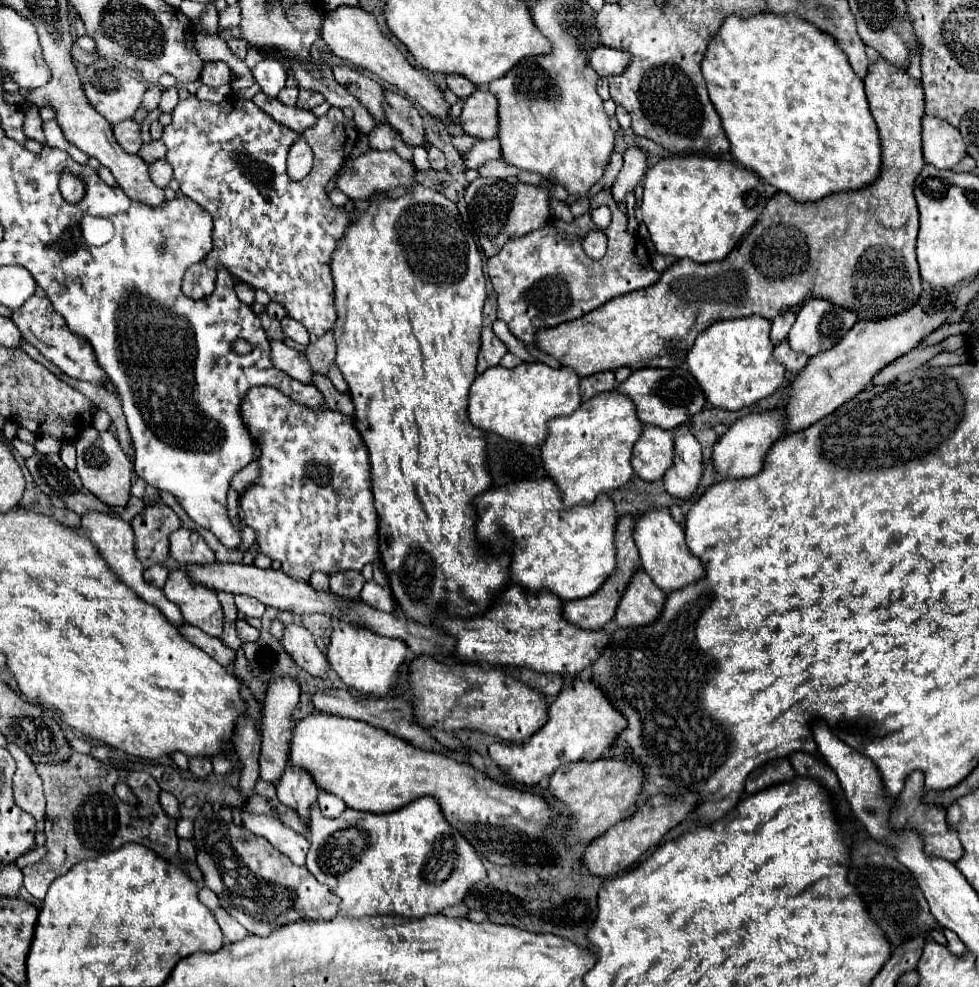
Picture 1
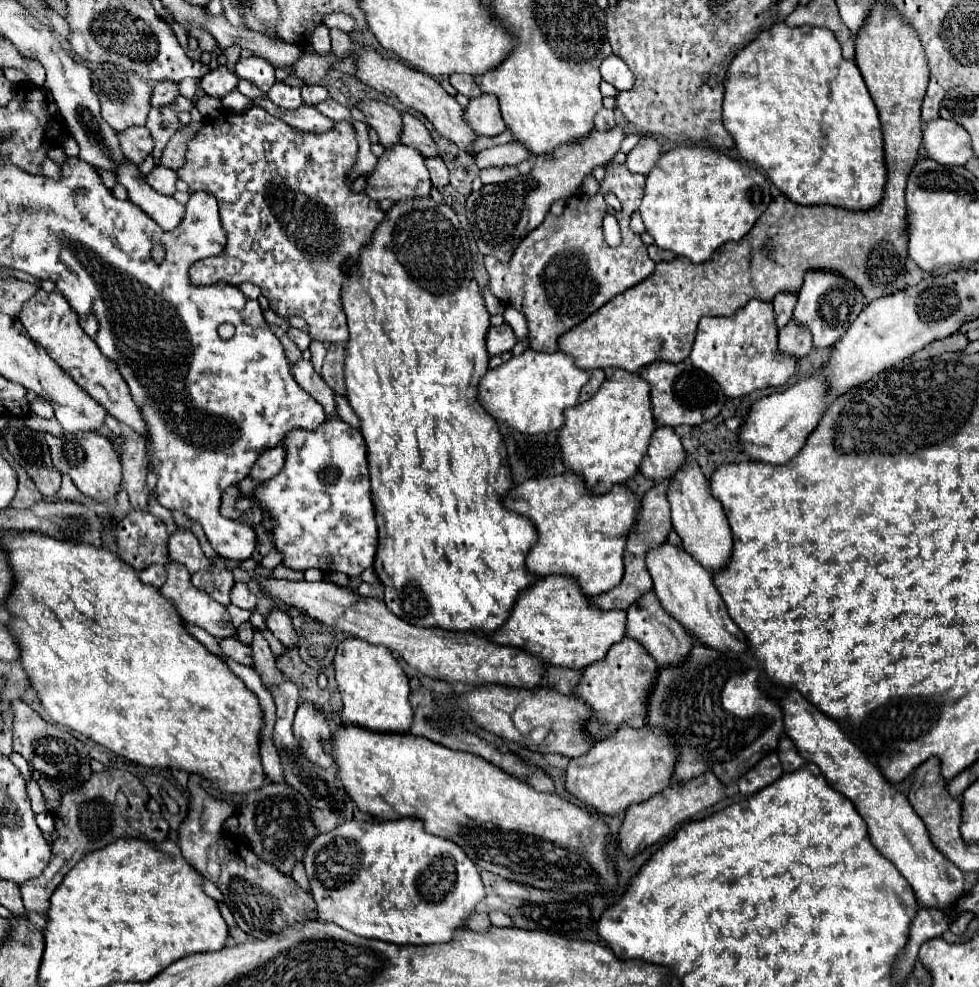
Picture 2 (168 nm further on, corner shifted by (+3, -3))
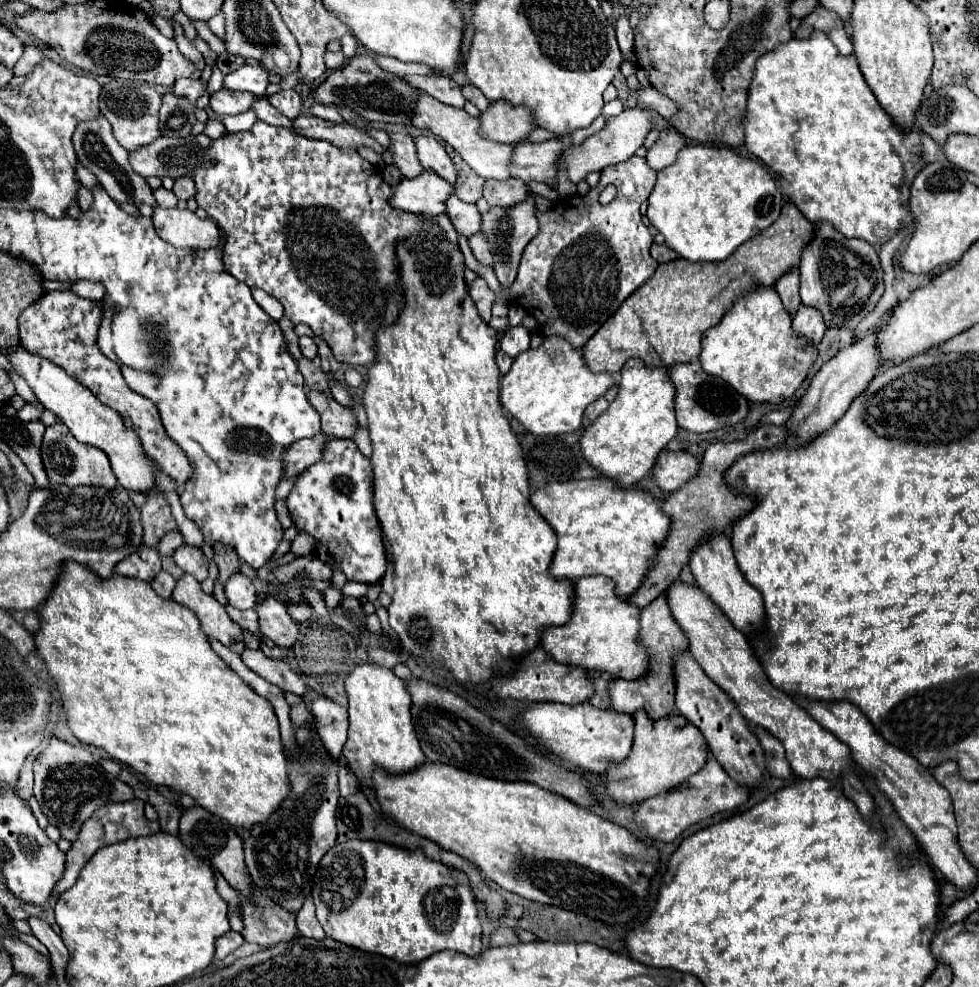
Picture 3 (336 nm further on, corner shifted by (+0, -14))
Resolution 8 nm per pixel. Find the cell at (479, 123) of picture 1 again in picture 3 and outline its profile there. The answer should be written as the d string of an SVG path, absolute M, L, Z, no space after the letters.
M494 101L478 119L480 135L496 143L518 143L534 129L532 115L528 115L528 111L522 107L508 107L504 101Z

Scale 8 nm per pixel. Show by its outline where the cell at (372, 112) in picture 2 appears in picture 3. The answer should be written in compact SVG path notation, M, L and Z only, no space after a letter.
M390 133L390 145L388 151L392 153L394 165L400 169L404 177L416 177L420 175L420 161L416 159L416 147L414 139L408 133Z

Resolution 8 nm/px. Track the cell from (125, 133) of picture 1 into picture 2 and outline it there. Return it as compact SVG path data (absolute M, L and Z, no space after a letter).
M137 126L137 128L129 128L127 132L119 134L119 142L121 142L121 150L127 156L129 162L133 164L141 164L155 148L153 138L149 134L149 130L145 126Z

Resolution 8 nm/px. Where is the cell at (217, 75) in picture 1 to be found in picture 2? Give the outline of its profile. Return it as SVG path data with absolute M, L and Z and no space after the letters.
M219 66L201 78L201 88L213 98L223 98L237 88L237 82L239 78L227 66Z

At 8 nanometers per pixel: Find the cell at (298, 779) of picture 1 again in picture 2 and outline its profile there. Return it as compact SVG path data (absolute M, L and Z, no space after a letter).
M303 702L297 708L293 732L295 738L301 742L301 748L305 750L309 762L317 766L333 766L333 756L323 748L323 742L331 740L333 732L329 720L323 716L321 710L315 708L315 704Z

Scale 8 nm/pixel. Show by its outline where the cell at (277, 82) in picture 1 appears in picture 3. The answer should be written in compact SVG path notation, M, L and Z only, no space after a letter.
M242 65L240 69L236 69L234 73L228 73L224 77L224 87L232 89L232 91L248 91L256 97L264 97L266 95L266 87L268 87L268 71L262 65Z

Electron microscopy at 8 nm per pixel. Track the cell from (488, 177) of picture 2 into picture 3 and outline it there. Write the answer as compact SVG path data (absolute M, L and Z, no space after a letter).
M508 179L508 181L484 181L484 199L490 207L510 207L528 195L528 187L520 179Z

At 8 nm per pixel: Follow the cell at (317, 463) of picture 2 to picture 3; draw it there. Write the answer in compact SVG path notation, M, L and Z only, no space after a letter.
M328 439L322 459L298 475L286 507L294 527L314 537L320 561L340 569L348 581L374 585L386 571L382 529L372 505L372 465L352 439Z

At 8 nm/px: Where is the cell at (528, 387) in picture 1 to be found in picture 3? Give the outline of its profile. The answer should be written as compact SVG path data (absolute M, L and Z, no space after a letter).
M544 339L544 343L538 349L528 349L520 357L514 359L510 371L500 381L500 403L510 417L514 417L518 423L524 425L524 429L528 433L562 435L562 433L578 431L586 405L590 405L598 397L602 397L606 393L606 389L610 389L614 383L616 383L616 379L610 373L588 371L580 349L570 347L570 343L564 343L564 339Z

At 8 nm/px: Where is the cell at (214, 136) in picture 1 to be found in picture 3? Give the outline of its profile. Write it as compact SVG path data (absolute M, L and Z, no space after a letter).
M256 121L252 125L252 131L242 131L242 133L226 133L220 139L214 139L210 147L204 153L204 161L196 167L194 171L194 183L196 183L196 203L200 209L212 217L220 229L226 233L226 245L224 245L224 271L236 277L238 281L246 283L250 289L258 287L264 289L268 295L278 299L284 307L284 317L288 317L294 325L304 323L308 325L314 335L322 337L328 347L332 349L332 355L340 363L348 365L364 365L368 367L374 361L376 355L376 345L374 345L374 333L382 325L390 325L396 321L398 311L402 307L402 291L398 287L398 271L396 271L396 259L394 259L394 249L396 241L404 239L412 233L420 231L432 231L432 233L442 233L442 229L436 223L422 221L420 215L404 213L400 209L394 209L388 205L388 197L392 195L392 187L386 185L380 177L380 171L370 165L366 159L362 159L356 149L338 149L330 143L324 141L314 141L306 139L302 135L296 135L294 131L288 131L284 127L274 127L264 121Z

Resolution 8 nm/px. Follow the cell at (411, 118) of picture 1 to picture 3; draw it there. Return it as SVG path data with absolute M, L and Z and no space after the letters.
M420 135L420 137L414 137L414 143L416 143L416 151L418 151L418 159L420 159L422 167L436 171L442 179L446 179L448 183L454 185L456 169L454 169L452 159L440 145L440 141L430 135Z

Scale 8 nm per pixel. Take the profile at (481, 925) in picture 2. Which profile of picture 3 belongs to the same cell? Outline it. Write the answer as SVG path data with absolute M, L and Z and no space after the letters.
M498 927L490 938L490 943L493 946L509 946L519 942L520 940L514 930L507 927Z

